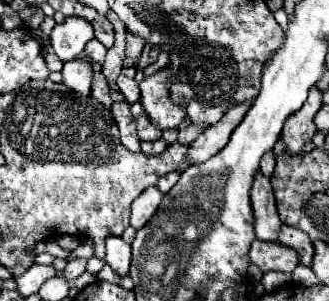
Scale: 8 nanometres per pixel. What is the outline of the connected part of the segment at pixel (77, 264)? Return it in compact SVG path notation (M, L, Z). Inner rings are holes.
M74 258L74 260L70 260L68 266L64 268L64 276L66 276L68 280L72 280L72 278L80 276L84 270L86 270L86 260L84 260L84 258Z

